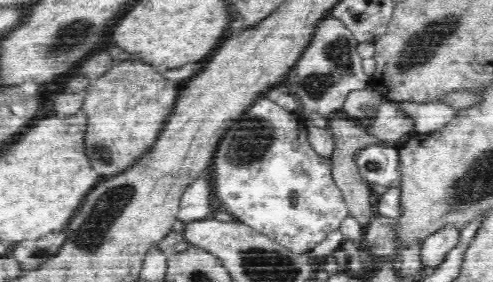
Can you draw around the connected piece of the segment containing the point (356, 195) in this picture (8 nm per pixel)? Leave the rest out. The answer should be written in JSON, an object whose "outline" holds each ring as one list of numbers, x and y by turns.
{"outline":[[344,114,344,118,327,120,326,125,331,130,331,134,333,134,335,139,335,148,331,154,331,162,334,162,332,178,334,179,335,185,343,193,350,216,366,228,371,221,378,217,378,213,375,212,371,205,372,186,362,178,356,165,356,152,367,148,374,140,366,132,366,127,363,127,355,118,349,117,347,114]]}

